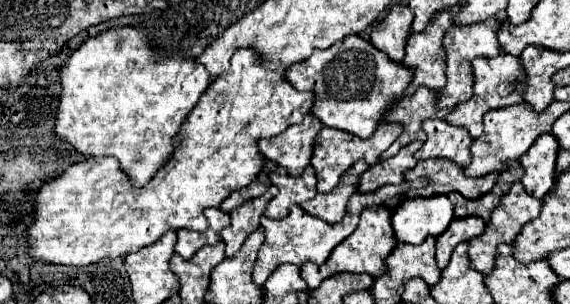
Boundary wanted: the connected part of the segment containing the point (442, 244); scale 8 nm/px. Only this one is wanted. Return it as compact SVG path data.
M479 217L455 219L453 225L449 225L449 229L437 239L437 265L439 265L439 269L443 269L449 263L453 249L461 241L469 241L473 237L479 237L481 231L485 231L485 221L481 221Z

